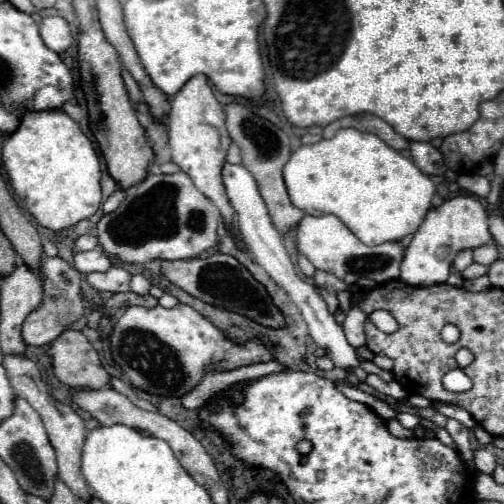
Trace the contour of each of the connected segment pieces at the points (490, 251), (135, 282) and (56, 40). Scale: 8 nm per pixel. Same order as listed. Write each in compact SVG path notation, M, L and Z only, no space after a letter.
M490 242L488 246L478 246L474 250L474 262L478 262L478 264L490 266L496 258L498 258L498 248L496 248L494 242Z
M134 274L132 276L132 280L130 280L130 290L132 292L136 292L136 294L148 294L150 288L152 288L152 284L150 284L150 280L146 276L142 276L142 274Z
M48 16L40 22L40 36L44 40L44 44L54 50L56 54L62 54L70 48L72 44L72 34L70 34L70 26L64 18L60 16Z

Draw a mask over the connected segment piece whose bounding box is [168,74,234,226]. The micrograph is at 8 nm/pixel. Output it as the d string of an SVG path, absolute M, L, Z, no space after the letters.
M198 74L190 78L178 96L170 98L170 114L168 114L168 138L170 138L170 150L172 150L172 162L176 162L196 184L196 188L206 194L222 212L226 224L230 226L234 218L234 210L226 198L224 184L222 184L222 164L226 160L226 152L230 146L230 136L226 132L224 122L224 108L216 100L208 78L204 74Z

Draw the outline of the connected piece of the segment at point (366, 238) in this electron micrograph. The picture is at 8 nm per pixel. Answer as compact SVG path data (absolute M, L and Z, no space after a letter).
M344 128L338 130L336 136L328 140L320 140L310 146L300 146L284 166L284 182L290 200L296 208L312 216L320 214L338 216L352 230L352 234L366 246L398 242L404 236L414 234L420 222L424 222L424 216L432 204L432 194L436 190L434 182L426 174L422 174L410 158L392 150L376 134L358 132L354 128Z

